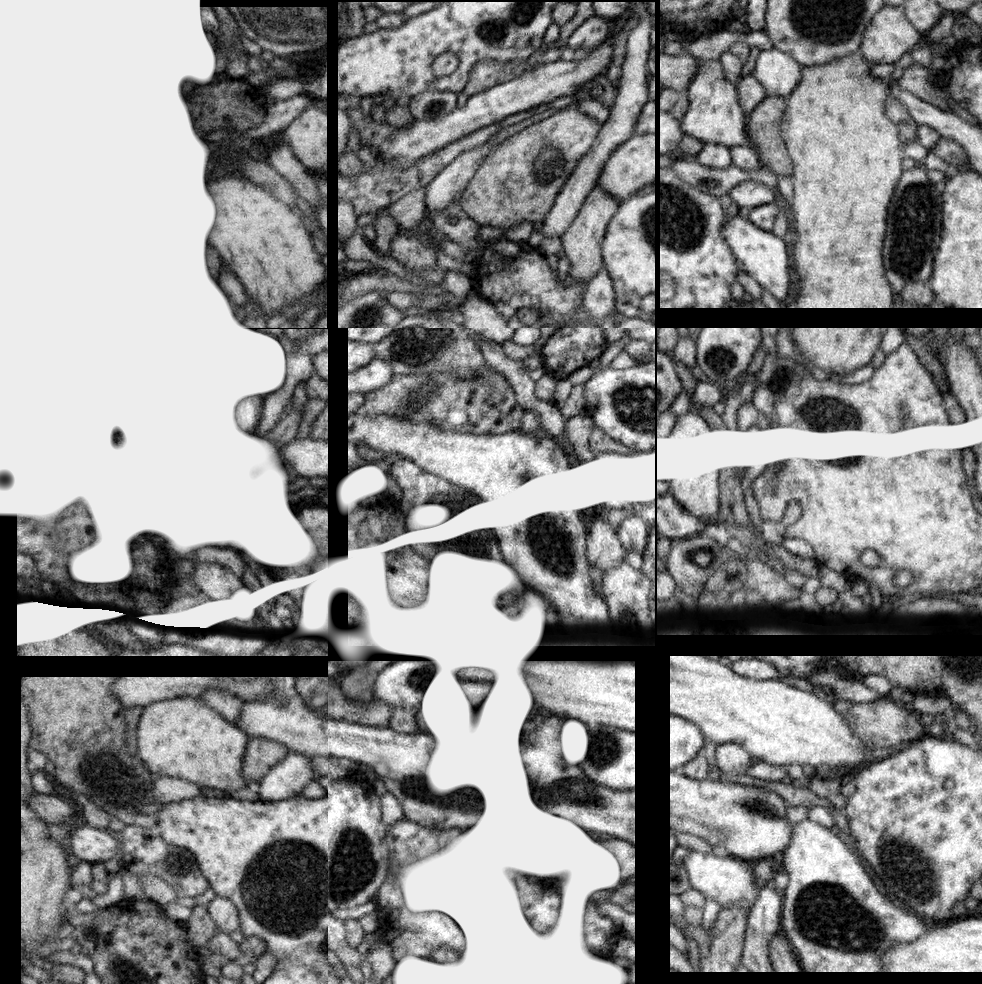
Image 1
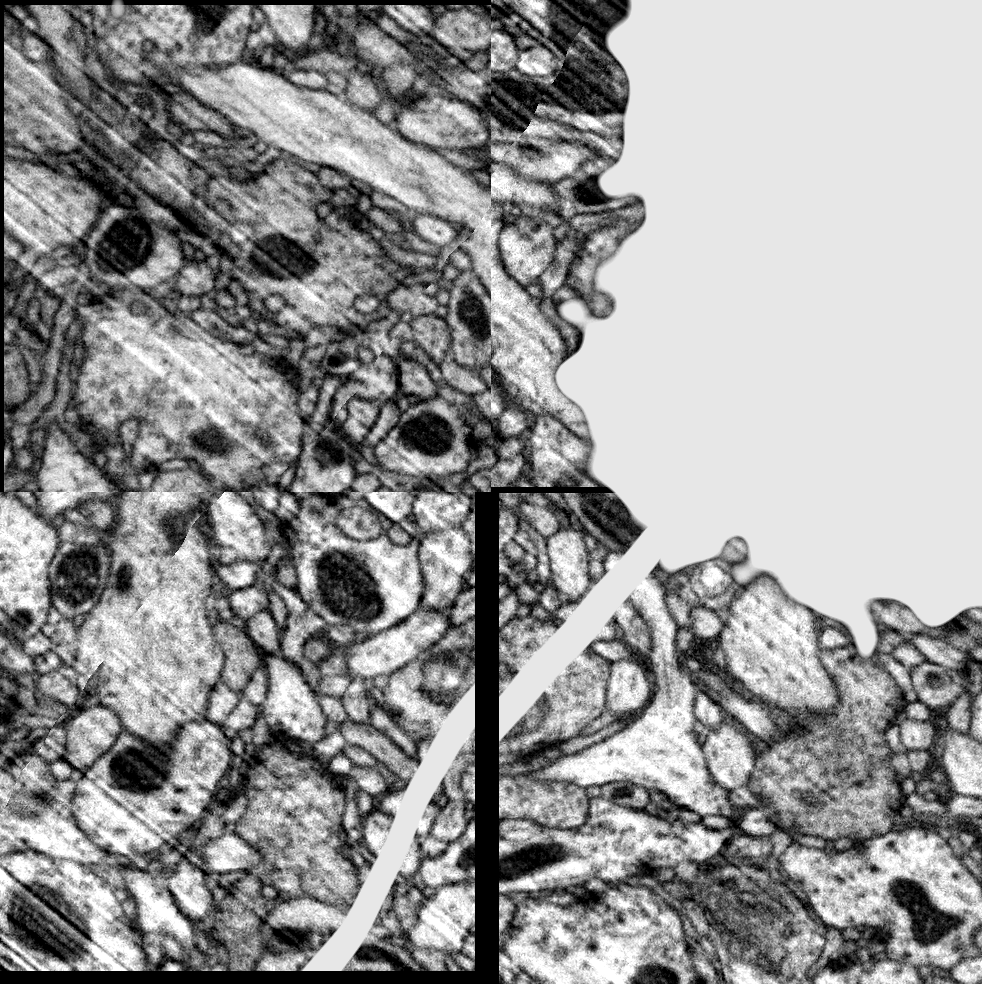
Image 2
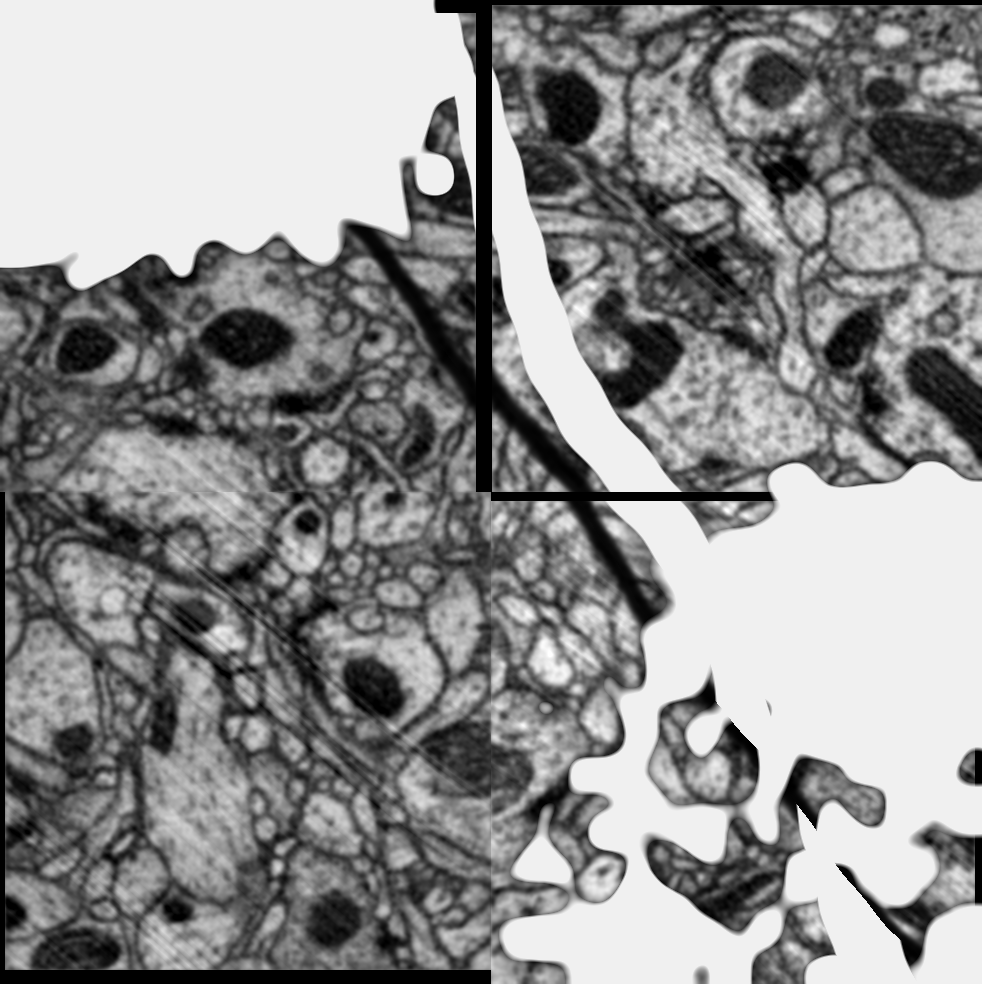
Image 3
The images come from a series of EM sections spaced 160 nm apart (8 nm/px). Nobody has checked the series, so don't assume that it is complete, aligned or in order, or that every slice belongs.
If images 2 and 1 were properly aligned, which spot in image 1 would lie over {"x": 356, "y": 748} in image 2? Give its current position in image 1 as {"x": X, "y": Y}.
{"x": 642, "y": 66}

